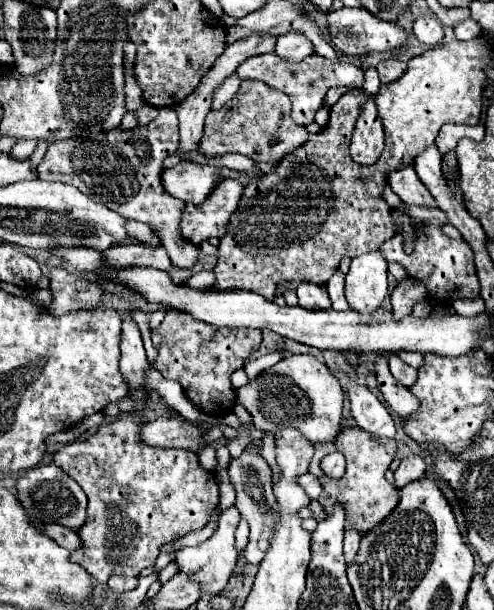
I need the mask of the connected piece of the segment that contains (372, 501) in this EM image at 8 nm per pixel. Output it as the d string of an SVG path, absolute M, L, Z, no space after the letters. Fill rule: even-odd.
M344 428L344 432L340 432L340 436L336 436L336 440L328 442L328 444L316 444L314 446L314 458L310 460L308 472L314 474L320 484L322 484L322 494L318 498L318 502L322 504L322 508L328 512L332 512L332 508L336 504L340 504L342 508L346 508L346 524L344 528L356 528L360 532L360 536L364 536L364 532L370 532L370 528L376 528L376 524L382 524L382 520L388 518L388 512L392 512L392 508L396 508L398 500L400 500L400 492L388 484L388 480L384 478L384 472L388 470L388 466L392 464L392 460L398 454L398 446L396 440L372 440L372 436L368 436L368 432L364 432L362 428ZM330 452L342 452L346 458L346 474L340 480L328 478L322 468L320 468L320 460L322 456L330 454Z

